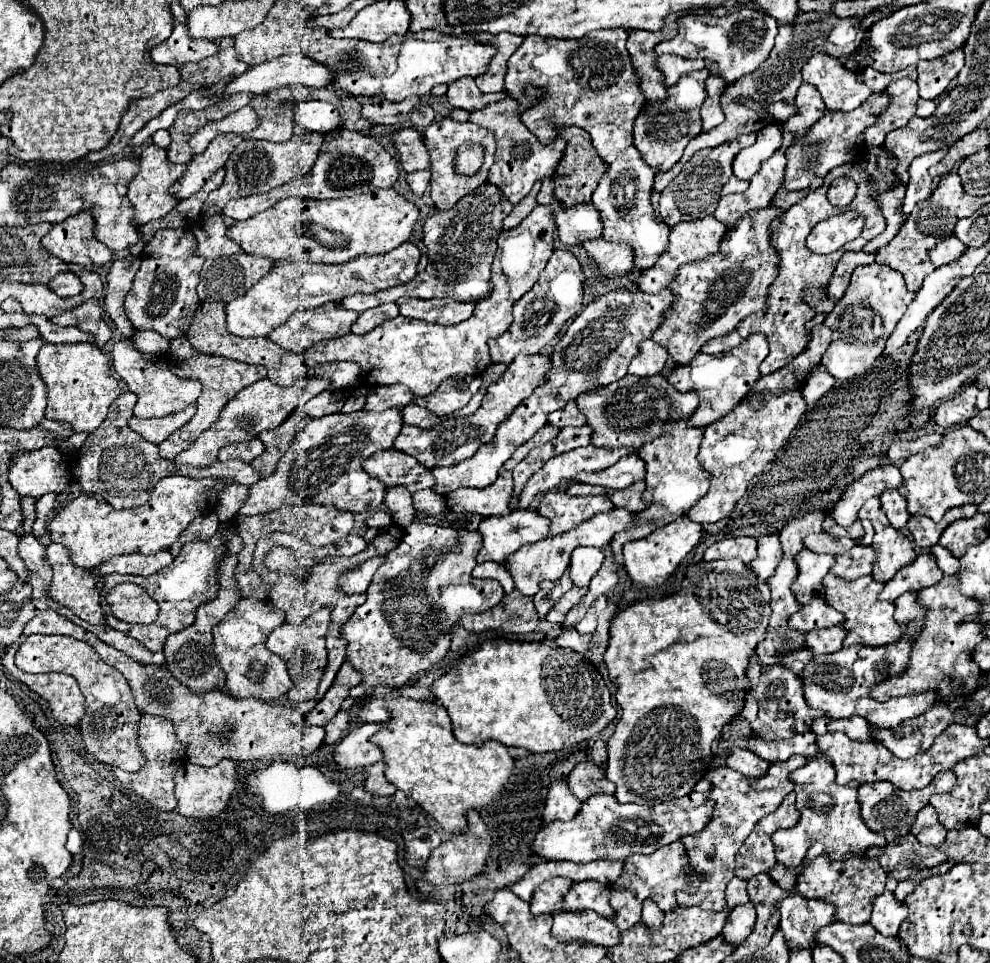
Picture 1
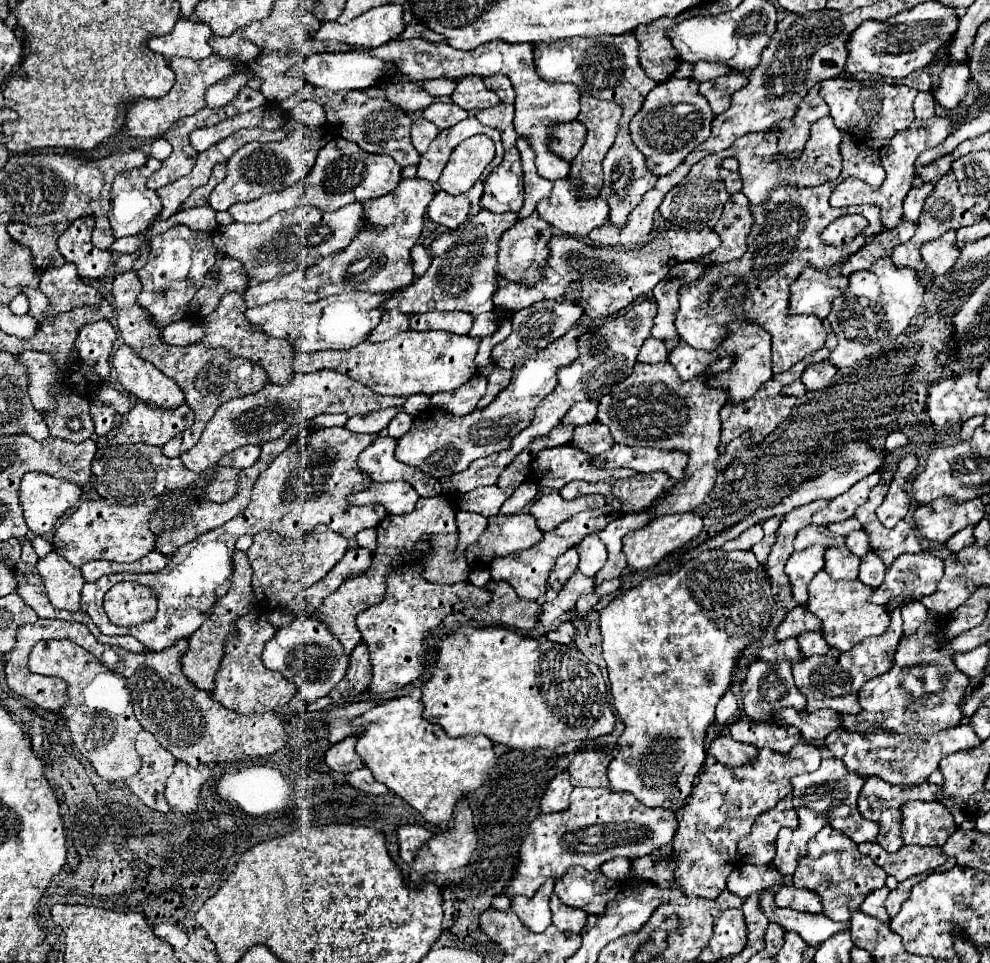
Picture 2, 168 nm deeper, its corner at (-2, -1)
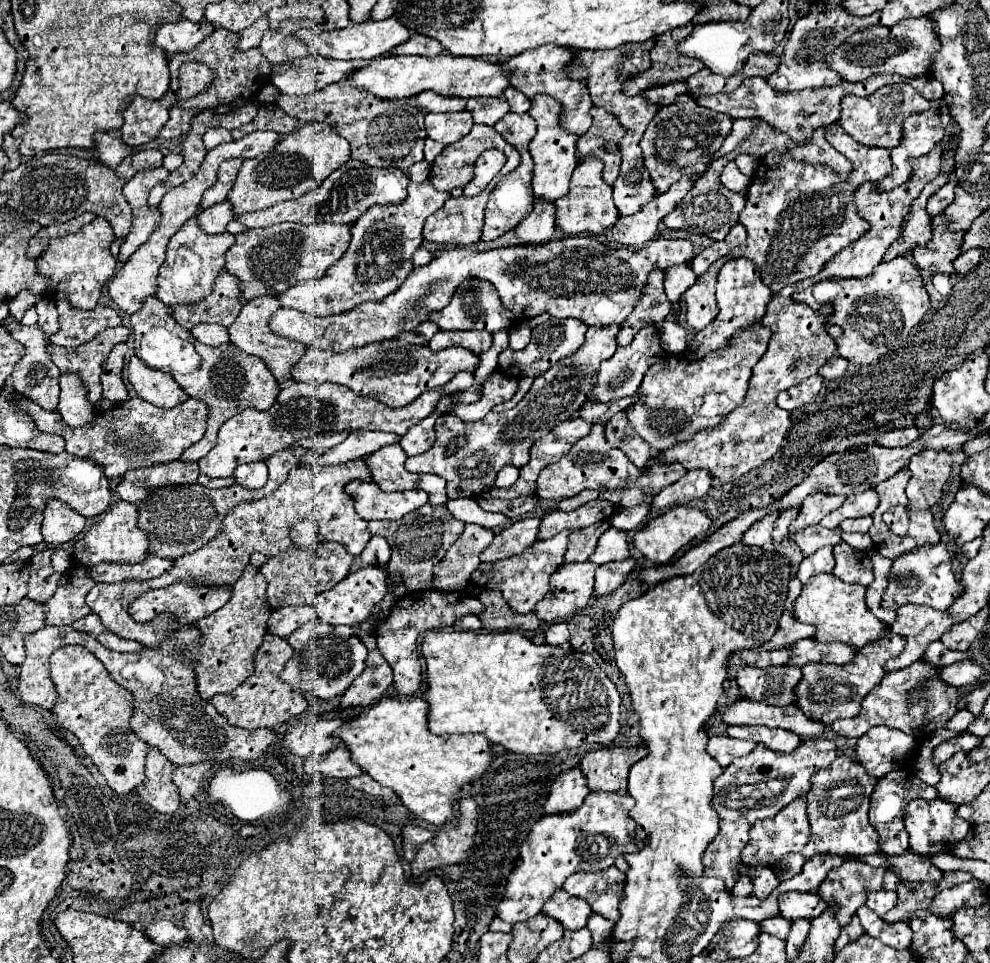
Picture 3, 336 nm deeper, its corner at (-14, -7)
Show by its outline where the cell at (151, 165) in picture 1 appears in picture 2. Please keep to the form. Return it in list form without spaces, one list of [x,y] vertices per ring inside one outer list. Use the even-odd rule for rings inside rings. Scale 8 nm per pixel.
[[[149,156],[147,164],[135,170],[127,170],[121,172],[115,180],[113,180],[113,190],[111,190],[111,212],[109,212],[109,220],[111,220],[111,228],[115,238],[123,238],[123,236],[133,236],[139,234],[143,230],[147,230],[151,226],[151,222],[161,214],[163,204],[157,196],[155,190],[147,188],[147,178],[161,168],[161,160]]]

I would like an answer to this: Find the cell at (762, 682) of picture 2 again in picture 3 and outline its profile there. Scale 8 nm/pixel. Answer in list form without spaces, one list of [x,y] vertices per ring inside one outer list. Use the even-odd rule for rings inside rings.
[[[743,666],[737,670],[735,676],[743,696],[773,706],[789,706],[795,702],[793,688],[799,684],[799,678],[801,668],[795,666],[769,666],[769,668]]]

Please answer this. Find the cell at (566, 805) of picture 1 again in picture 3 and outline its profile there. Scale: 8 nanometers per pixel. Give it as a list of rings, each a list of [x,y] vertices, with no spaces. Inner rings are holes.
[[[579,766],[561,772],[551,784],[551,792],[545,802],[545,814],[561,814],[567,810],[575,810],[579,808],[587,794],[589,794],[587,780],[581,774]]]

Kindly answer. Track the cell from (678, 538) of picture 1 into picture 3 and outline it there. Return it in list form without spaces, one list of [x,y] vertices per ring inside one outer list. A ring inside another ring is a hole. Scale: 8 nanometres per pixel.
[[[675,506],[671,510],[667,510],[665,514],[659,514],[657,518],[649,520],[645,526],[641,526],[635,536],[633,536],[633,544],[635,548],[649,560],[653,560],[655,564],[667,564],[675,552],[679,548],[683,548],[685,544],[689,544],[693,538],[697,538],[699,534],[707,532],[711,526],[711,520],[707,518],[705,512],[701,512],[699,508],[689,508],[689,506]]]

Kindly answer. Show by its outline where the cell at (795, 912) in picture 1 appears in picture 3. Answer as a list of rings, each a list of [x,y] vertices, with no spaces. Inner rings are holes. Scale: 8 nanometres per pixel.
[[[785,892],[779,896],[781,916],[787,920],[813,920],[825,912],[827,904],[813,892]]]

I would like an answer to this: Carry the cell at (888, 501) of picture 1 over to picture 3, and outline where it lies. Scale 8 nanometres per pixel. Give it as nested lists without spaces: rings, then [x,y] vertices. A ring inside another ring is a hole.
[[[921,450],[909,462],[911,480],[907,498],[913,512],[941,502],[943,486],[951,476],[951,454],[947,450]]]

